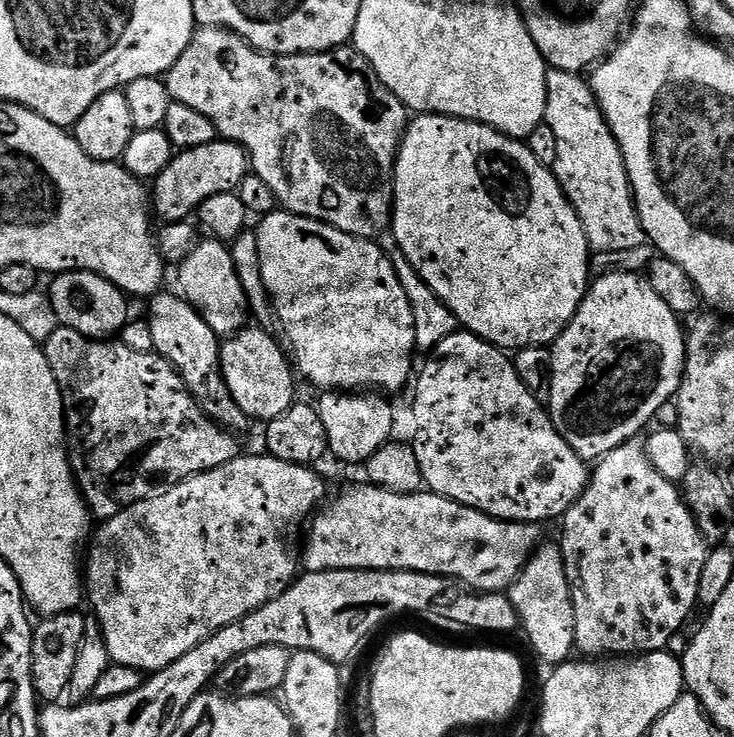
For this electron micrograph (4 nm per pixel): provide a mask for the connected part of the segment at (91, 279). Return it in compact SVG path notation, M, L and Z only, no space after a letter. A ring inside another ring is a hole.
M61 272L55 277L50 301L57 321L89 338L112 338L128 323L129 297L106 278L93 272Z

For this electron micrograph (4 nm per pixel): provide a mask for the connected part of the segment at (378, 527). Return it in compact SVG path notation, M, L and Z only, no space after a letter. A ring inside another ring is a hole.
M361 482L357 488L348 488L341 496L334 496L311 517L312 533L308 536L304 556L302 552L302 564L307 571L341 572L357 568L360 572L421 572L458 580L477 593L507 593L520 577L525 562L542 543L540 524L495 520L484 512L454 502L431 490L394 494L385 488Z

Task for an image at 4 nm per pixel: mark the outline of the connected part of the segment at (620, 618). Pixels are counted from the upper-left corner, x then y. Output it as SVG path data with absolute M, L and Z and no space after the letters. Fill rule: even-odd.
M639 439L628 440L622 446L610 450L606 455L595 461L590 472L588 485L584 487L584 492L574 502L574 506L570 506L568 513L562 517L563 524L564 533L558 537L558 543L562 550L562 558L566 566L566 578L574 602L575 651L577 653L585 652L583 655L588 658L621 658L631 657L633 654L665 651L670 638L674 638L674 634L685 627L683 624L687 622L692 607L697 607L698 578L702 574L702 566L706 566L710 545L699 532L692 512L681 496L681 489L654 468L647 456L645 445Z

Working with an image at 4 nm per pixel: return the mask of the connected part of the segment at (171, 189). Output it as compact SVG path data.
M217 138L211 140L206 146L194 146L177 151L166 166L166 170L162 170L162 174L156 177L154 181L156 189L154 187L151 189L150 204L155 215L159 219L161 216L161 221L188 220L208 198L223 192L235 193L248 175L250 175L250 161L247 152L238 144L231 144L226 139Z

